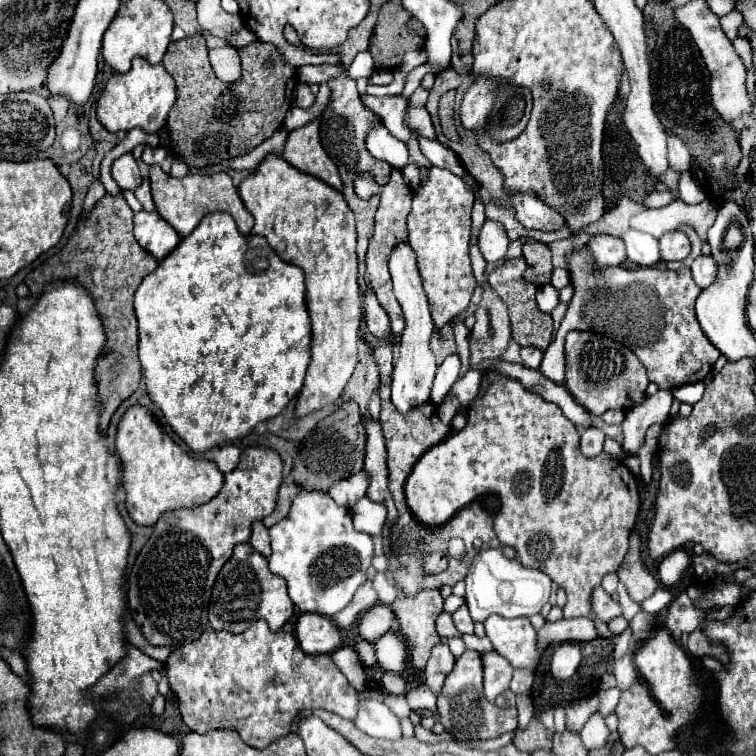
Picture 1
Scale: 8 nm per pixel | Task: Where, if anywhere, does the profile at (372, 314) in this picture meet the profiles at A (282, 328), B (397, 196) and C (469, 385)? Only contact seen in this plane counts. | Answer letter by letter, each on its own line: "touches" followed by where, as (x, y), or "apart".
A: apart
B: touches (384, 310)
C: apart

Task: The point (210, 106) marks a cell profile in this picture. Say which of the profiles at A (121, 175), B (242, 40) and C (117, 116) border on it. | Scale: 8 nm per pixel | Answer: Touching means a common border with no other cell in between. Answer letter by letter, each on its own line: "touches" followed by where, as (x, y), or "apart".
A: apart
B: touches (248, 44)
C: touches (175, 91)

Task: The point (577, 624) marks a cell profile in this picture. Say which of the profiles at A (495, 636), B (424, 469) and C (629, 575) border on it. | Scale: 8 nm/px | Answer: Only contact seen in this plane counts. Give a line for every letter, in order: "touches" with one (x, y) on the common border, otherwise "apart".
A: touches (535, 644)
B: touches (585, 616)
C: apart

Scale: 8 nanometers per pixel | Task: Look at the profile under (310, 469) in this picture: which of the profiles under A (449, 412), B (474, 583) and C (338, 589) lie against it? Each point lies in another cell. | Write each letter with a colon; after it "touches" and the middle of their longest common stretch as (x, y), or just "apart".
A: apart
B: apart
C: touches (315, 489)

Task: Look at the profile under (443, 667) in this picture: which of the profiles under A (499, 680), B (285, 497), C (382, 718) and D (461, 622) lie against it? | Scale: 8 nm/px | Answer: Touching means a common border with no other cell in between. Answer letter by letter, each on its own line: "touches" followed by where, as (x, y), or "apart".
A: apart
B: apart
C: apart
D: apart

